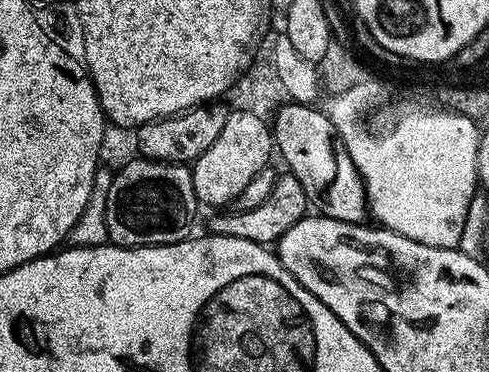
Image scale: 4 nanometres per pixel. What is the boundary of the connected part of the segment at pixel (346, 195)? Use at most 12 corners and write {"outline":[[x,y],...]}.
{"outline":[[289,100],[273,143],[318,215],[364,223],[365,182],[324,109]]}

